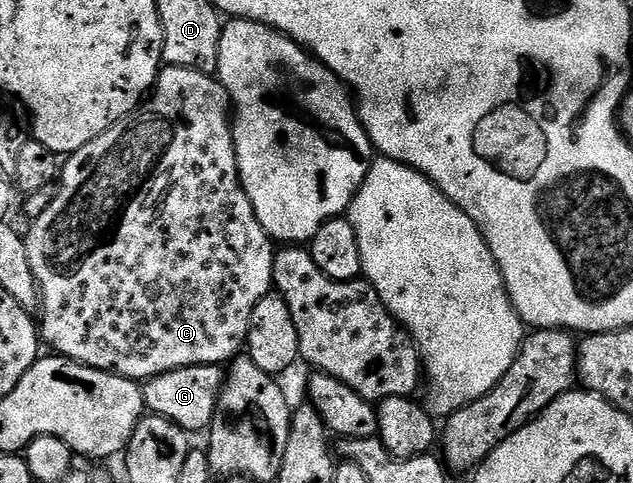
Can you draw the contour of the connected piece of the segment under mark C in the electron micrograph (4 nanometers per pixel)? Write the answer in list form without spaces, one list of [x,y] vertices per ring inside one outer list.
[[[163,66],[158,72],[158,82],[152,94],[137,111],[131,111],[125,119],[100,133],[100,137],[88,141],[88,145],[61,164],[60,182],[52,197],[52,205],[48,205],[48,209],[44,209],[44,213],[40,213],[40,217],[29,226],[30,235],[25,236],[26,256],[34,281],[38,284],[41,342],[45,346],[47,343],[49,350],[63,359],[83,363],[92,369],[110,371],[125,379],[145,381],[192,365],[229,364],[241,352],[238,350],[246,347],[252,309],[256,309],[264,296],[271,294],[274,286],[276,247],[260,225],[252,209],[252,201],[248,201],[248,193],[244,193],[238,176],[230,97],[217,78],[204,71]]]

